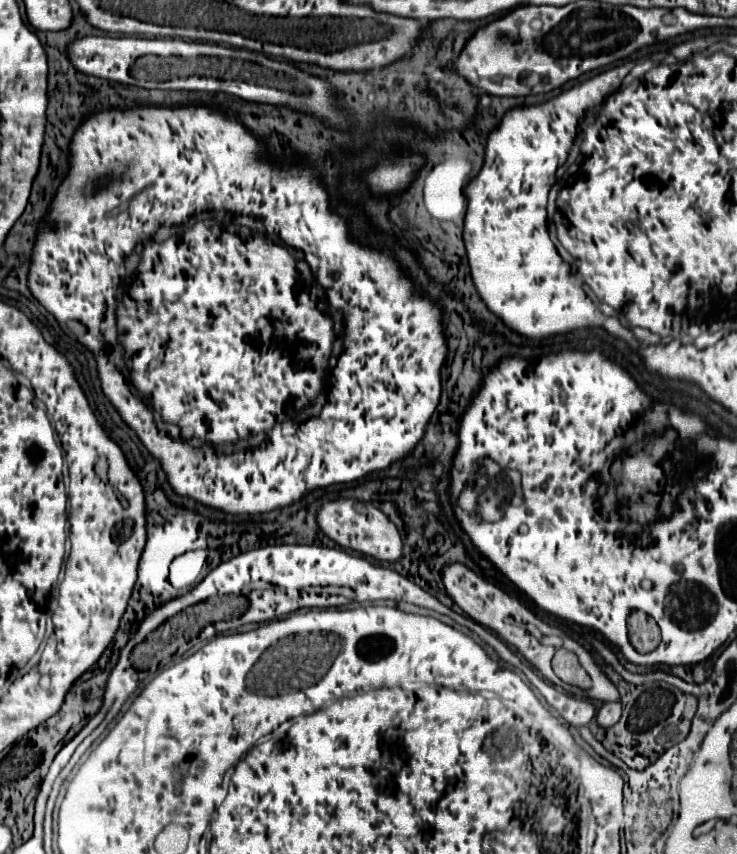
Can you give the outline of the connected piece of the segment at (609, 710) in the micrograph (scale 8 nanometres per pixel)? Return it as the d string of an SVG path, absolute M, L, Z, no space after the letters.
M608 702L608 704L602 704L602 708L598 710L598 724L608 728L608 726L614 726L622 716L622 704L620 702Z

